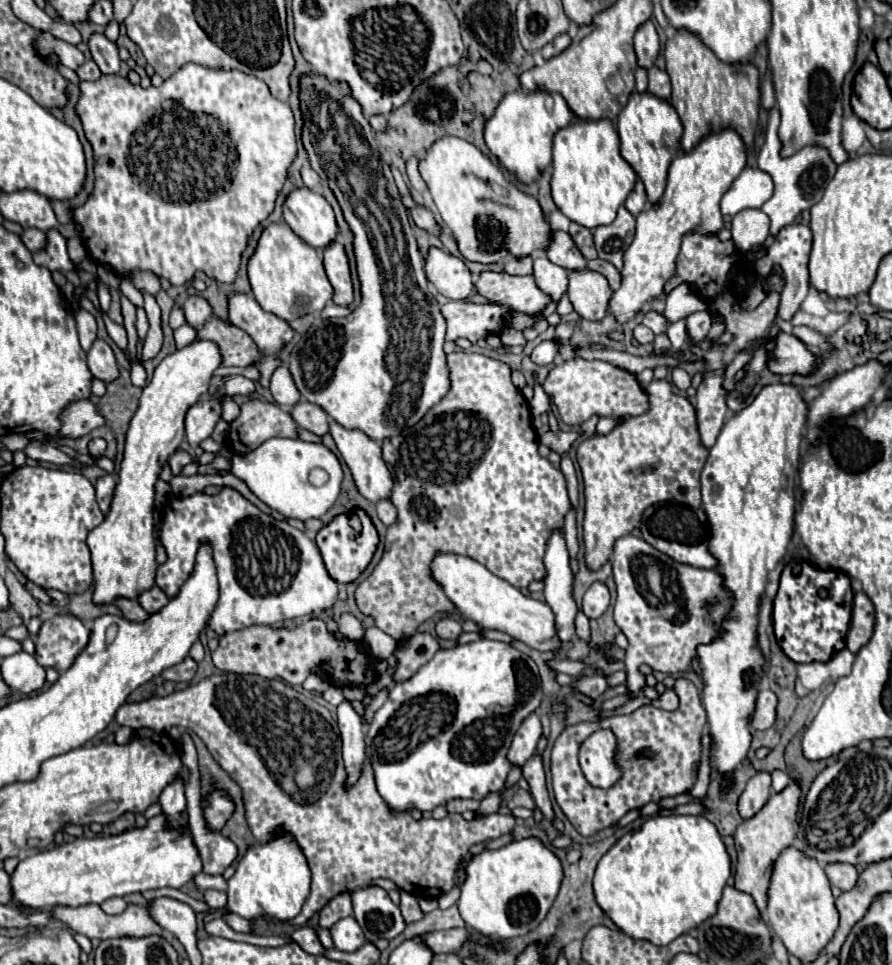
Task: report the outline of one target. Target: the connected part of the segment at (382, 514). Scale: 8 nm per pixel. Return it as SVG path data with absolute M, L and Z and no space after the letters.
M380 499L380 501L376 503L376 507L378 507L378 517L380 517L380 521L382 521L386 527L396 521L396 507L392 505L390 499Z

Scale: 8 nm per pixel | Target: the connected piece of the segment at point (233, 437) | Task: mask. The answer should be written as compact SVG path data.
M248 399L240 407L240 415L230 423L230 437L226 439L226 445L228 449L244 445L246 451L254 451L272 437L298 439L298 429L298 423L280 405Z

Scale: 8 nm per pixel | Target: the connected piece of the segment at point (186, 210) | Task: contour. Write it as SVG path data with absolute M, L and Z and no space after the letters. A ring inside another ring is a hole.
M188 63L188 67L182 67L162 83L162 87L150 87L142 89L140 85L130 85L126 77L122 75L102 75L96 83L82 81L80 83L82 97L76 105L76 111L82 119L84 133L94 149L94 161L96 161L96 187L94 193L88 197L88 201L74 211L74 221L82 225L82 237L88 253L94 261L102 265L110 265L118 275L126 275L136 269L150 269L158 277L168 279L172 285L184 285L192 281L196 271L204 271L210 279L216 279L220 283L234 283L240 259L244 249L248 247L248 239L254 233L254 229L268 219L268 215L274 211L276 197L282 189L282 185L288 179L288 169L296 159L296 133L294 133L294 115L288 103L278 101L268 91L266 83L260 83L260 79L252 79L252 75L240 75L240 71L208 71L206 67L200 67L196 63ZM226 131L232 135L232 141L236 143L238 161L232 171L226 171Z

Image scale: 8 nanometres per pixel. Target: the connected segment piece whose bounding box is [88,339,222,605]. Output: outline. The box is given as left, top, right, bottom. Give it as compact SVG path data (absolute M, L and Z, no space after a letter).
M194 339L182 349L166 355L156 367L152 381L142 389L138 411L134 413L128 433L122 467L118 471L118 485L106 519L88 535L88 547L92 557L94 591L92 601L96 605L110 605L124 597L138 601L140 593L154 587L158 569L156 545L154 545L154 483L162 469L162 463L178 449L184 439L184 415L186 411L208 393L214 371L222 365L220 347L214 341Z

